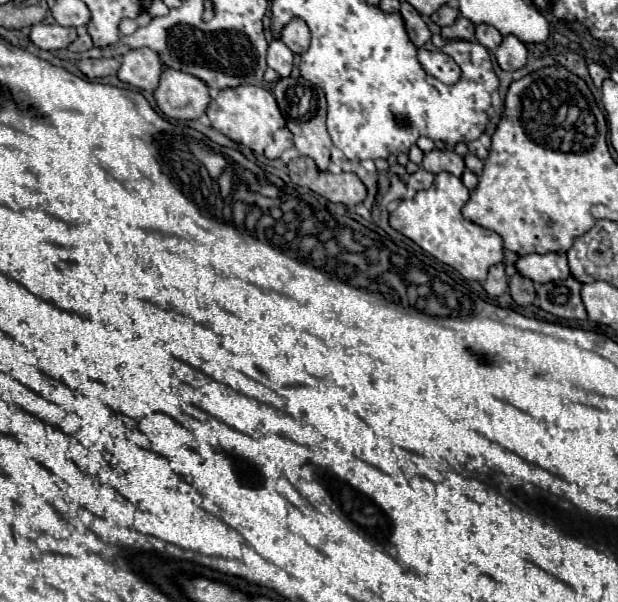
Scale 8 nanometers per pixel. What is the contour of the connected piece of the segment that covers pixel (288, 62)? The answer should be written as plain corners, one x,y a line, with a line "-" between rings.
272,41
268,45
268,55
266,55
268,67
272,67
280,77
288,77
292,71
294,63
294,53
282,43
282,41

